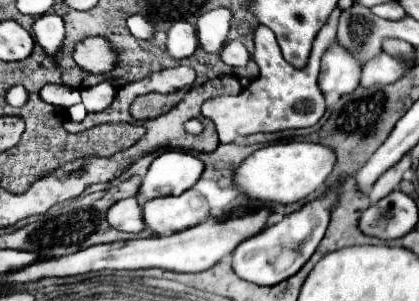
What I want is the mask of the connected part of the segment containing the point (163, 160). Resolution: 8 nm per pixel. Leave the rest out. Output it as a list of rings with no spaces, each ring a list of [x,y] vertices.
[[[168,150],[160,154],[148,168],[140,194],[146,198],[178,196],[192,188],[204,172],[204,162],[184,150]]]

